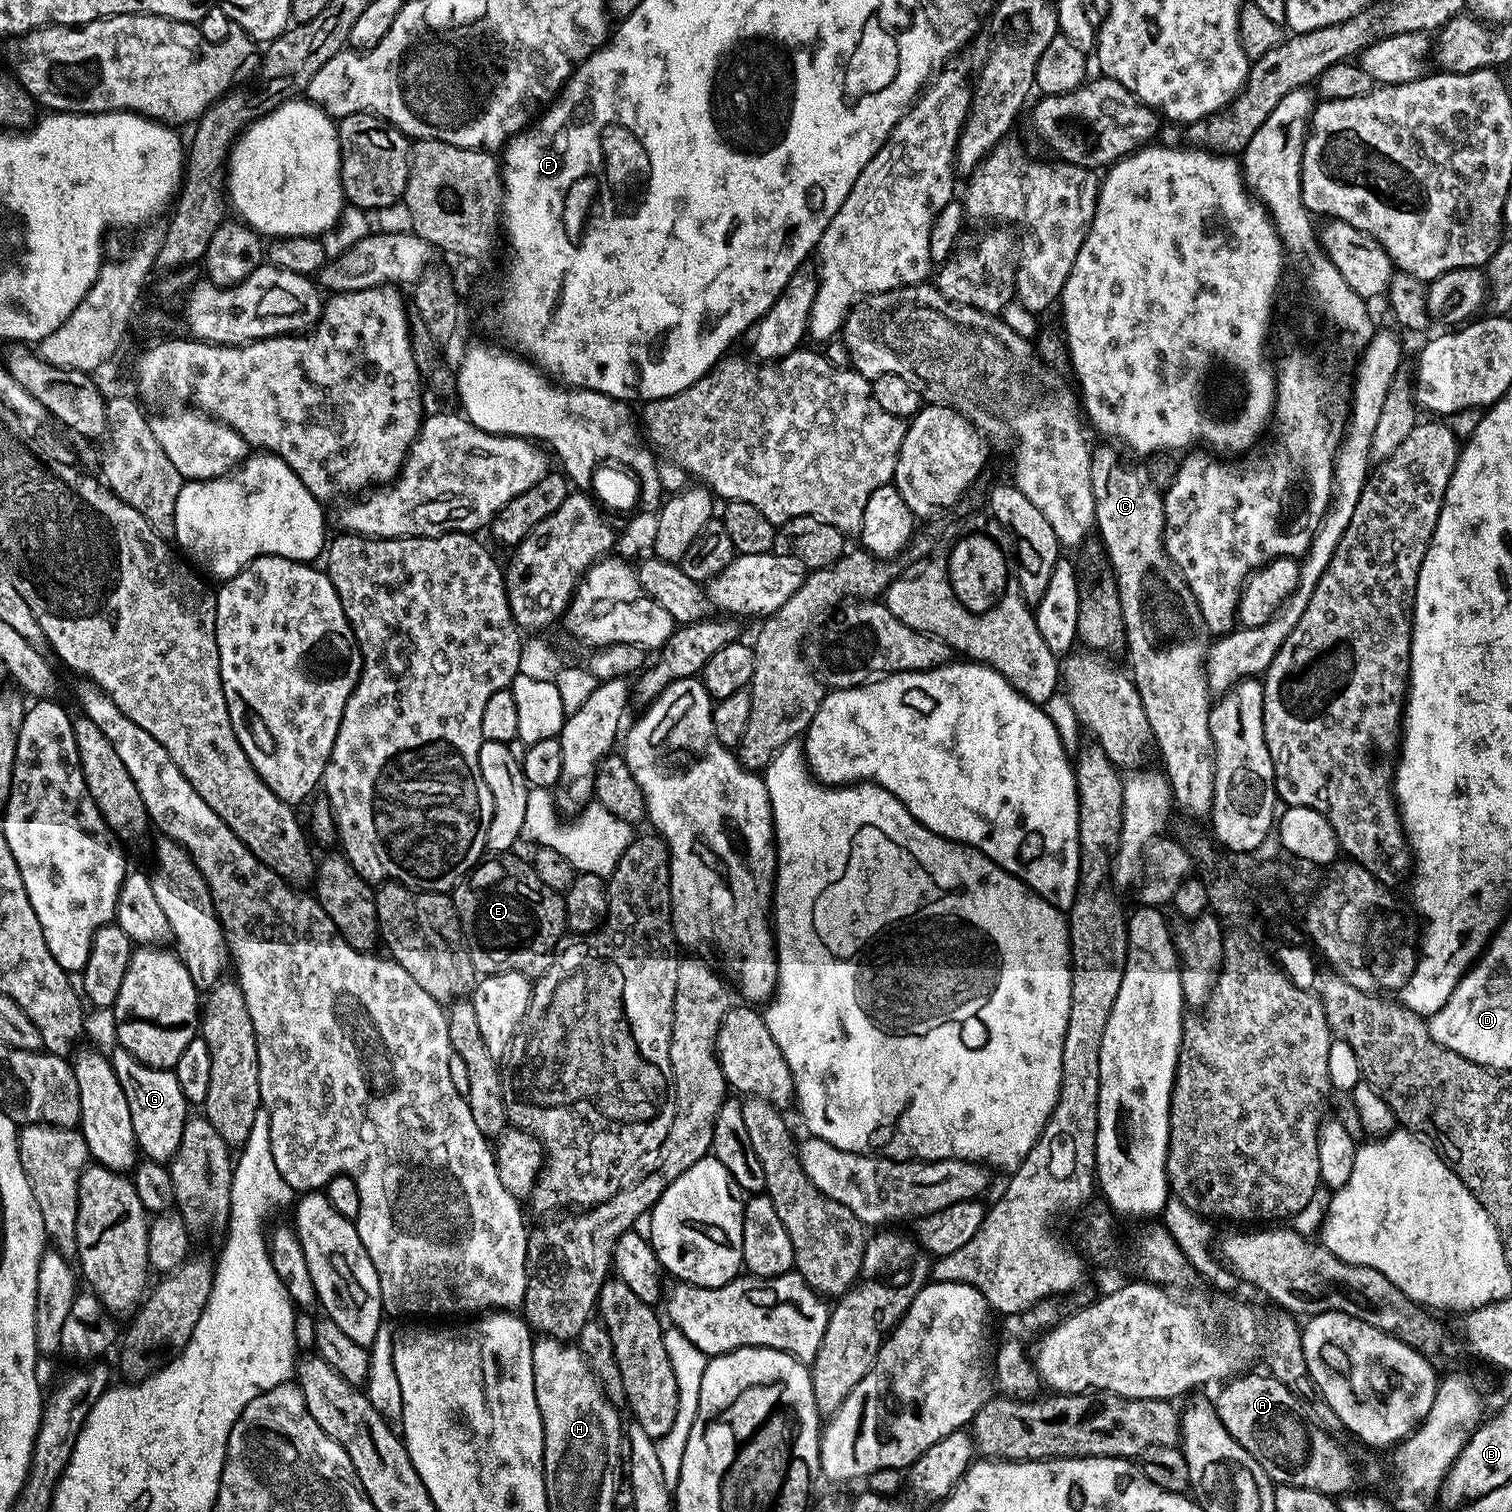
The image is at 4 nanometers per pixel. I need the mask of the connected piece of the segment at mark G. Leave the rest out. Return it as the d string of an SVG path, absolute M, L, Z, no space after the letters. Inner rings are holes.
M116 1046L113 1049L110 1052L112 1069L130 1106L130 1122L134 1122L136 1147L147 1159L168 1164L182 1142L182 1130L190 1115L188 1099L182 1094L182 1086L178 1086L175 1071L143 1064L125 1048Z

